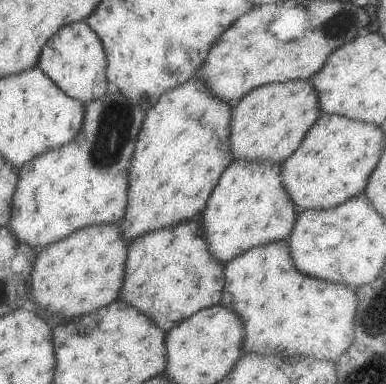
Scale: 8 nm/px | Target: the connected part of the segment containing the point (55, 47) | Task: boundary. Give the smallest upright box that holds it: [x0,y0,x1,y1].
[36,20,106,103]

